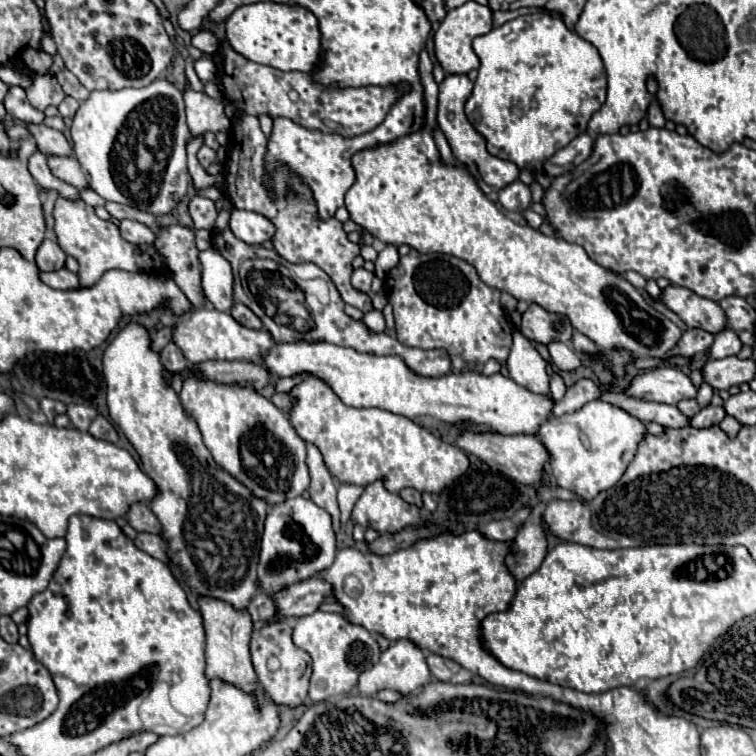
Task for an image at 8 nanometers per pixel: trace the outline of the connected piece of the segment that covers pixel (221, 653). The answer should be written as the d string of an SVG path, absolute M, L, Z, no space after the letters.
M199 598L199 606L205 620L205 632L207 632L205 676L209 680L219 678L253 696L259 688L259 682L249 656L249 638L253 632L253 624L247 610L233 610L231 606L225 606L225 602L209 602L209 598Z

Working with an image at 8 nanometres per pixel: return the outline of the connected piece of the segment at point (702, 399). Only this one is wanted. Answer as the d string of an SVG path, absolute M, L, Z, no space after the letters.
M701 384L701 386L699 386L699 392L697 392L697 404L699 404L701 408L709 406L709 404L711 404L711 396L713 396L713 388L711 388L709 384Z

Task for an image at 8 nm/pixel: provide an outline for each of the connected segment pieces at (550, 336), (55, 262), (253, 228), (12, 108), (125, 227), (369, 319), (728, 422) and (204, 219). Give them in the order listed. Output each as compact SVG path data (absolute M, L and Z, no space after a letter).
M531 304L521 322L521 334L537 344L547 346L549 342L569 342L573 334L573 326L567 316L547 312L545 308Z
M45 238L37 250L35 262L41 272L53 272L53 270L61 270L65 266L65 258L67 256L61 250L61 246L55 240Z
M239 208L231 210L229 228L245 244L261 244L273 236L273 224L265 216Z
M19 86L9 88L9 92L5 96L5 108L13 118L23 120L27 124L43 124L43 120L45 120L45 112L33 108L25 96L25 90Z
M121 220L119 230L121 230L121 236L133 244L153 244L157 238L153 230L149 230L145 224L137 220Z
M369 310L363 316L363 322L369 326L371 332L383 332L385 330L385 318L383 318L381 310Z
M725 416L723 420L721 420L721 424L719 424L719 428L729 436L729 438L733 438L739 430L741 430L741 426L739 426L739 422L733 418L733 416Z
M195 196L189 202L189 214L195 222L195 228L207 228L207 230L213 228L215 218L217 218L217 210L215 210L213 200L201 198L201 196Z

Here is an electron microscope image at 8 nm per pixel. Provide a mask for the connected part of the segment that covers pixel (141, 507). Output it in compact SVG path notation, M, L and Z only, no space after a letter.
M135 502L135 504L129 506L127 522L137 532L155 532L155 534L161 534L161 526L159 526L157 518L153 516L153 512L149 510L149 506L145 502Z

